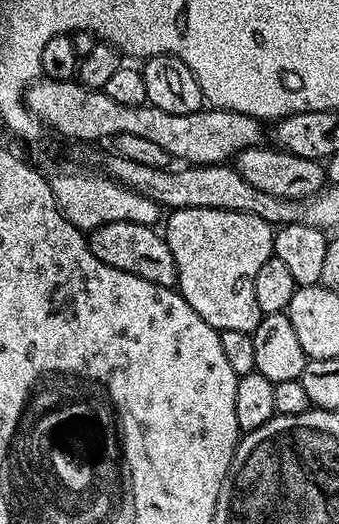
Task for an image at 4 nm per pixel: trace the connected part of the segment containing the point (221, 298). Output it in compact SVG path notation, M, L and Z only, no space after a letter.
M177 208L170 213L165 227L167 245L173 250L173 262L177 262L177 290L209 322L209 326L225 330L241 330L254 333L263 321L265 313L257 306L253 281L261 266L273 254L273 228L257 214L233 210L201 210L200 208Z

